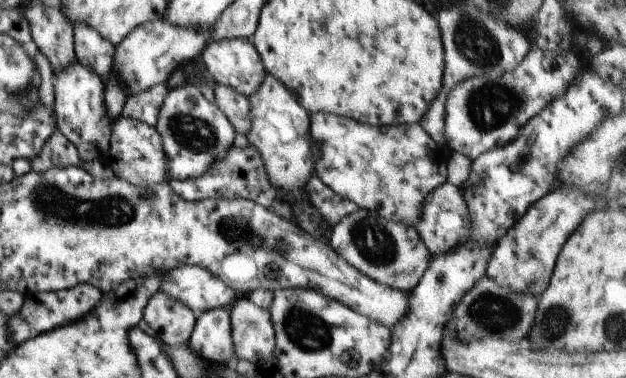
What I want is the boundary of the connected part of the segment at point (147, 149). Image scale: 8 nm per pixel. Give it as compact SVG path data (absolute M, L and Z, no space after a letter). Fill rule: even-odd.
M118 117L113 120L110 150L108 150L108 165L114 171L114 176L124 179L130 184L152 188L168 179L168 156L164 152L162 138L158 131L139 120Z

